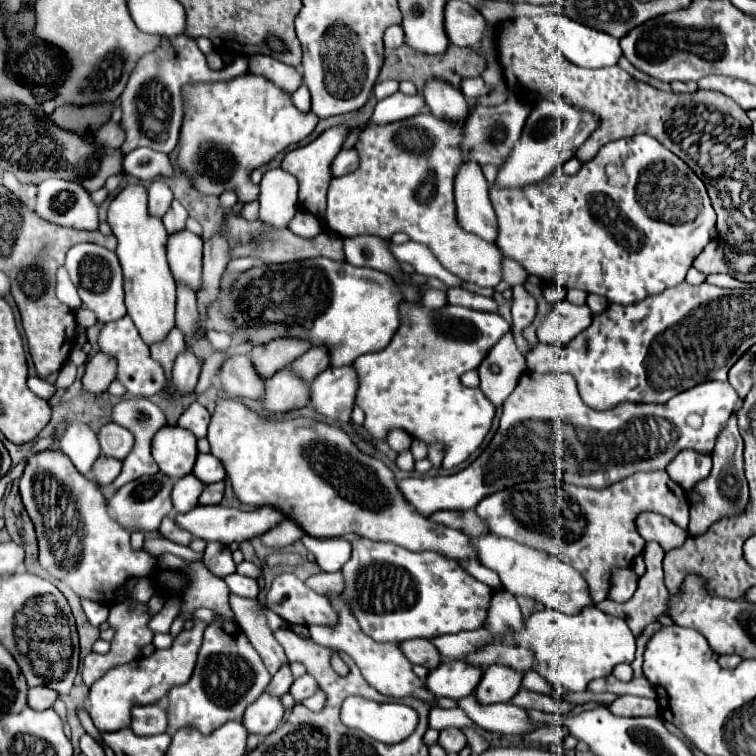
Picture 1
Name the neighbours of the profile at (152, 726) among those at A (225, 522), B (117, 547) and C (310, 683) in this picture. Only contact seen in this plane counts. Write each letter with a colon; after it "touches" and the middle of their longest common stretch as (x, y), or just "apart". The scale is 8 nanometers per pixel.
A: apart
B: apart
C: apart

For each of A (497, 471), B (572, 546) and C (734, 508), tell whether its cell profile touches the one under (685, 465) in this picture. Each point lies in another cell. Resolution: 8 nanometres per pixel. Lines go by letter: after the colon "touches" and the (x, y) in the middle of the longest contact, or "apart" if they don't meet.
A: touches (682, 451)
B: touches (676, 482)
C: touches (707, 475)

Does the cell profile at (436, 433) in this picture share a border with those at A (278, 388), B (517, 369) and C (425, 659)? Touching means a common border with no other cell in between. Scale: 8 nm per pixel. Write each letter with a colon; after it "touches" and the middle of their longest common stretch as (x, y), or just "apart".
A: apart
B: touches (493, 346)
C: apart

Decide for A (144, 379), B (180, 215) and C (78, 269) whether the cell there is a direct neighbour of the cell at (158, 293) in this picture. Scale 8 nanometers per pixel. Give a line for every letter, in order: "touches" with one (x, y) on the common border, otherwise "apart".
A: touches (137, 329)
B: touches (164, 226)
C: touches (124, 280)

